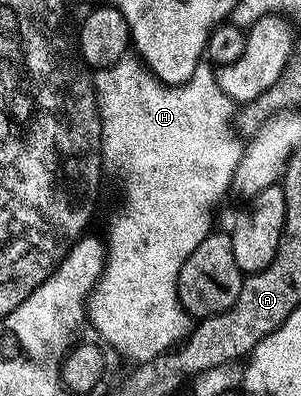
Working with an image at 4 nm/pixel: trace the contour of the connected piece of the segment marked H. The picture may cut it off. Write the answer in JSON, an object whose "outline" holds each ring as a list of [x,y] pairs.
{"outline":[[[126,55],[121,60],[109,65],[106,69],[98,69],[93,73],[93,85],[97,89],[97,109],[101,113],[101,152],[106,158],[114,157],[121,164],[121,173],[125,176],[125,185],[129,190],[125,193],[125,206],[121,214],[113,221],[109,229],[109,254],[105,257],[105,270],[93,282],[93,292],[87,298],[89,321],[95,327],[97,336],[110,350],[114,349],[121,357],[126,357],[129,363],[140,363],[155,359],[164,353],[167,347],[172,347],[182,340],[187,333],[187,314],[181,307],[177,297],[177,280],[183,263],[187,263],[187,255],[203,243],[203,239],[211,231],[211,225],[205,218],[209,205],[213,205],[225,192],[230,192],[233,176],[241,162],[243,141],[235,128],[235,102],[217,86],[217,75],[214,66],[208,63],[198,63],[191,79],[175,85],[166,85],[157,80],[133,55]]]}

